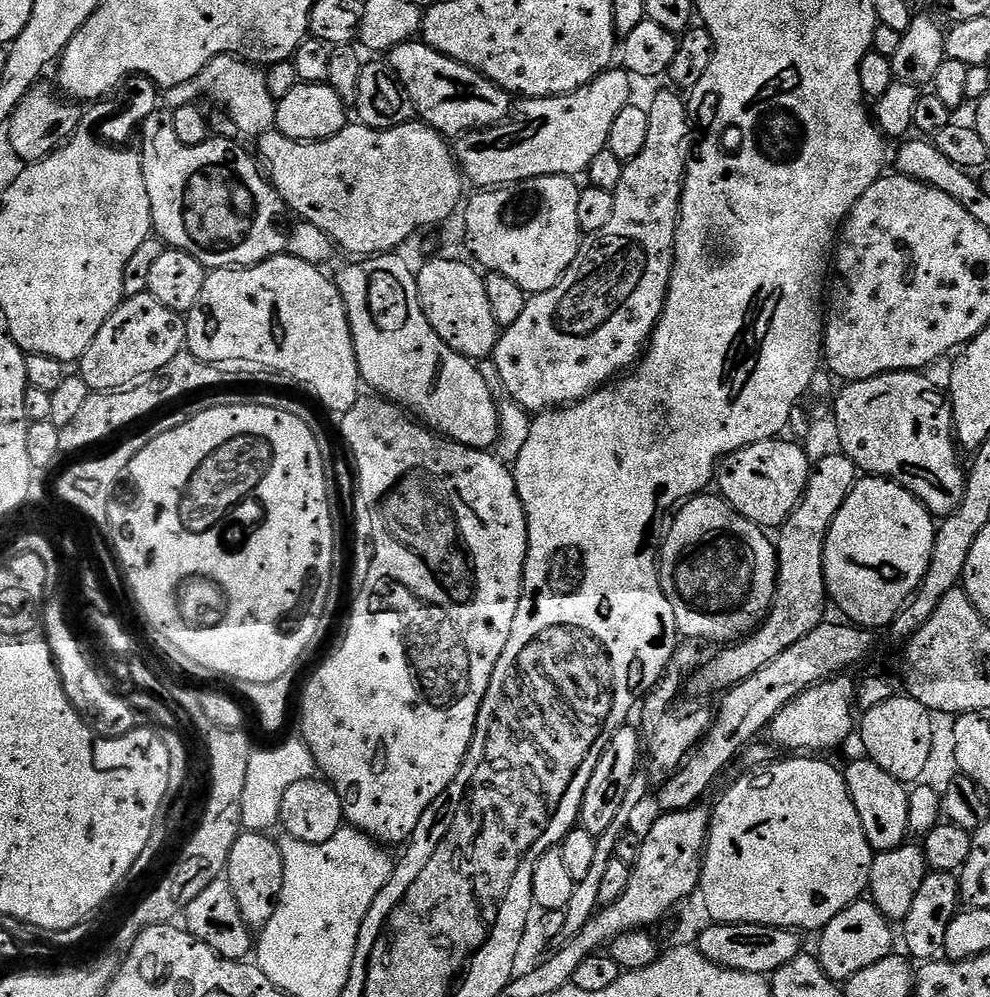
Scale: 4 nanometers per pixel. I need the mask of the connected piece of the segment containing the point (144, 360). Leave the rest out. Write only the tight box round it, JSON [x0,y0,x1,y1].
[78,292,188,392]

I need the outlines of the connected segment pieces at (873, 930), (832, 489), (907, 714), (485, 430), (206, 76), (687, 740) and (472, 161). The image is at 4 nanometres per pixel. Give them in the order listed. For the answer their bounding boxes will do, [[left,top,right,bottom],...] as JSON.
[[818,898,893,981],[695,452,857,694],[858,694,936,786],[334,254,500,449],[190,55,276,138],[642,670,714,782],[455,66,633,190]]

